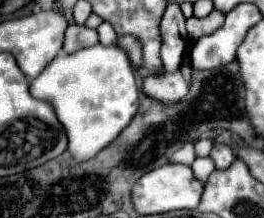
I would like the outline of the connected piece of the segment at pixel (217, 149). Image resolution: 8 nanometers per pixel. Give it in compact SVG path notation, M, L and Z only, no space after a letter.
M213 145L211 157L213 157L217 169L227 169L237 159L235 153L233 153L233 149L227 147L227 145Z

